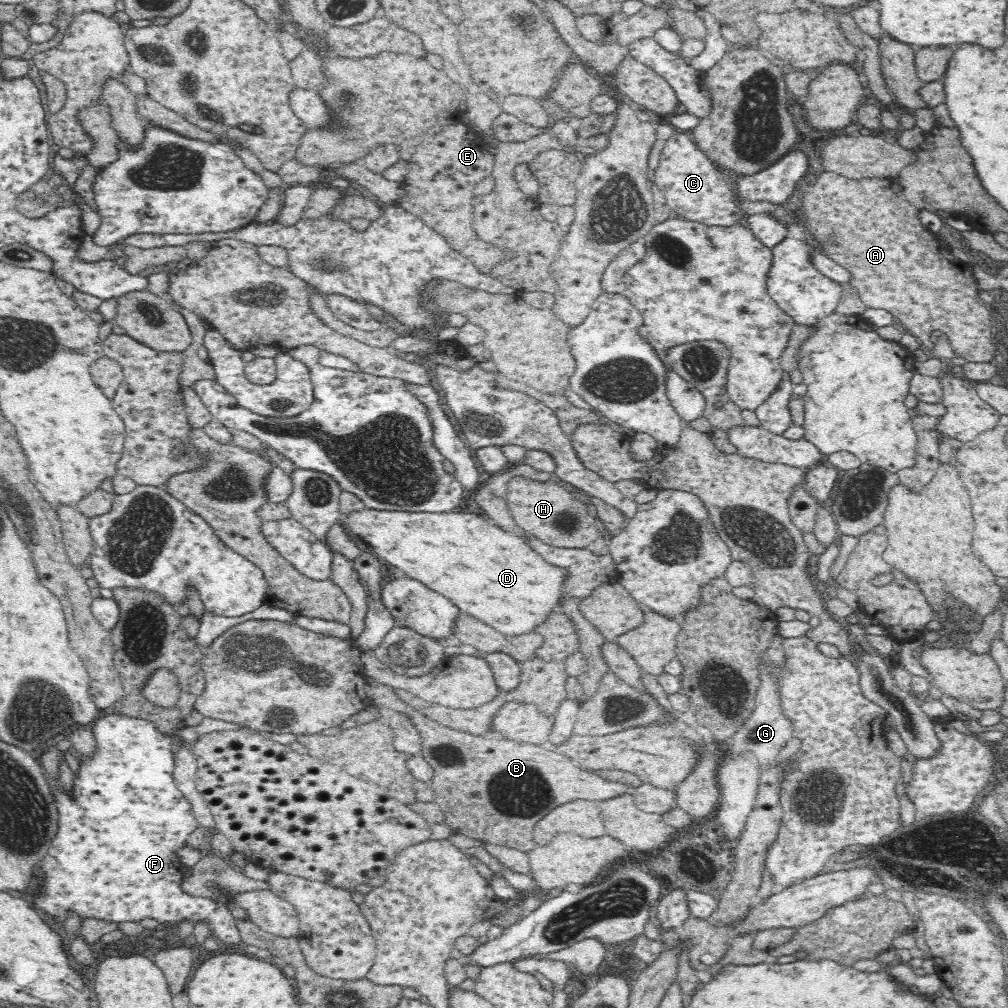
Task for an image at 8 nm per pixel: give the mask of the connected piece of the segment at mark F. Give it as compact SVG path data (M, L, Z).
M107 711L94 721L90 729L96 738L96 752L82 758L72 792L64 792L60 786L60 790L54 794L60 812L58 838L52 838L52 848L48 850L50 856L44 858L44 870L40 870L42 878L38 880L42 882L42 894L36 896L32 904L62 923L70 912L74 912L82 921L96 918L116 924L154 918L167 930L179 922L191 922L194 926L202 923L208 927L214 939L239 945L242 939L236 920L224 901L205 891L198 895L188 894L181 887L184 877L176 852L186 845L188 836L199 824L188 799L182 795L173 779L173 734L160 733L149 713L139 719Z

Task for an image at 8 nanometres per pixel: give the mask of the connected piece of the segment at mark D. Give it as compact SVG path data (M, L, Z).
M364 509L341 518L340 525L348 536L358 536L385 566L424 582L452 600L462 612L490 624L494 630L510 636L532 632L558 608L566 570L544 562L522 538L496 530L483 513Z

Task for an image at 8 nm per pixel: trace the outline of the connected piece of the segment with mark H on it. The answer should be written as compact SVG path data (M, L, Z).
M512 478L508 484L508 509L516 525L526 534L558 548L586 549L596 543L602 534L594 526L594 518L588 516L587 501L572 498L568 490L558 484L542 484L526 478Z

